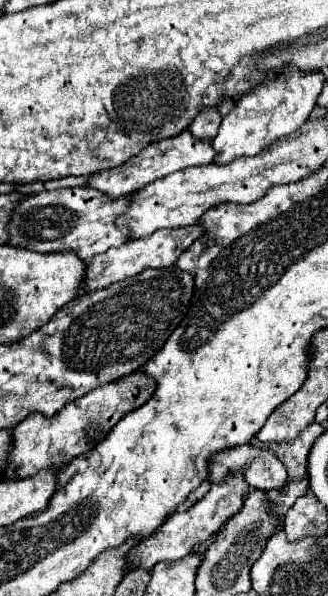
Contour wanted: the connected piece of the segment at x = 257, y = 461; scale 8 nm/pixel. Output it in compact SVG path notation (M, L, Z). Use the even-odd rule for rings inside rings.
M251 443L241 447L231 447L225 451L217 451L209 459L209 475L211 483L223 483L231 473L243 473L245 483L251 489L279 489L285 485L287 471L279 459L273 459L273 453L267 449L259 449Z

